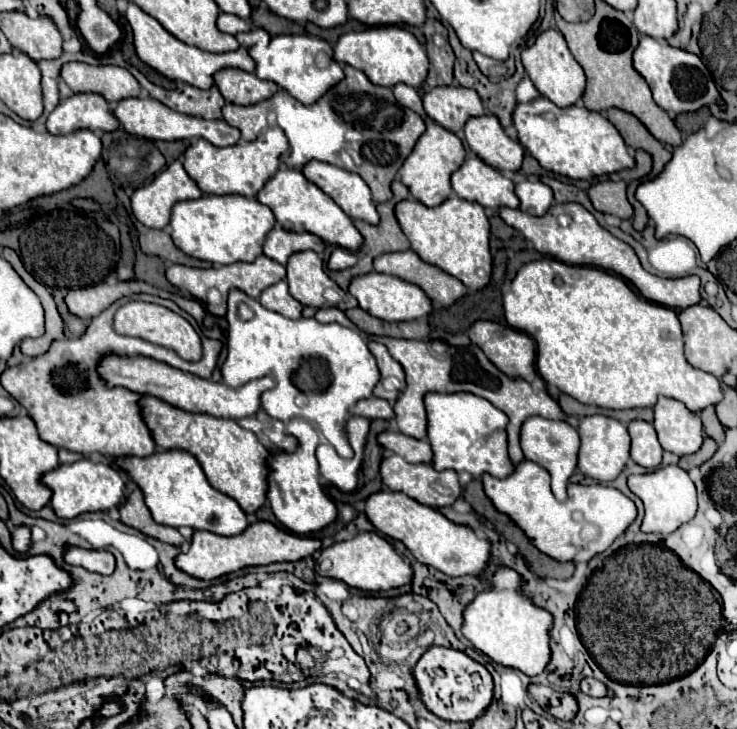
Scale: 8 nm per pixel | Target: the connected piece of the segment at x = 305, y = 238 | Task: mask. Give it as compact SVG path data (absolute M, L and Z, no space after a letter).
M275 226L267 234L263 244L263 254L279 264L285 264L291 254L303 250L313 250L317 254L323 254L325 242L309 232L287 232L281 226Z

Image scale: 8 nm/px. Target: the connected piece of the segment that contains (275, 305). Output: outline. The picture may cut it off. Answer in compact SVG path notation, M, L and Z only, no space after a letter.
M281 280L281 282L277 282L277 284L269 286L269 288L265 288L261 292L261 296L259 296L259 302L265 308L269 308L273 312L279 312L285 318L299 318L301 310L303 310L303 306L289 294L285 280Z

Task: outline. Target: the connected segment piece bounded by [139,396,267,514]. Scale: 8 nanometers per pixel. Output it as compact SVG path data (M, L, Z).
M143 396L139 400L139 408L153 440L161 450L177 448L191 452L199 460L209 484L231 496L247 514L263 506L267 492L267 448L253 432L243 430L235 420L215 418L209 414L191 414L153 396Z

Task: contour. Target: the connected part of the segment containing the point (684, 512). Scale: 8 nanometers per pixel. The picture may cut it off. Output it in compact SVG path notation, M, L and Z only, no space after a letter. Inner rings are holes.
M665 466L649 474L637 474L627 478L629 490L639 496L645 504L645 518L641 522L641 532L655 532L655 534L671 534L681 524L693 520L697 512L697 494L691 478L679 466Z

